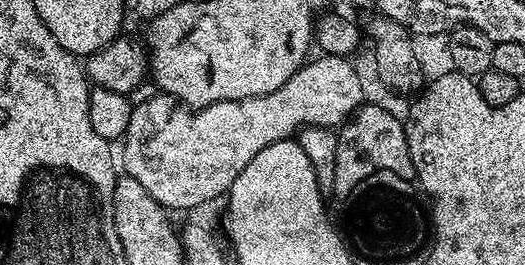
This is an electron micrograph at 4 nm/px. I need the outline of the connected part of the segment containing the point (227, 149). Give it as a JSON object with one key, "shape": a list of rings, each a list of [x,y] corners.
{"shape":[[[327,54],[308,60],[274,93],[257,98],[215,102],[210,106],[191,110],[172,95],[155,93],[147,101],[132,106],[128,129],[123,137],[125,145],[121,167],[124,174],[138,181],[166,210],[193,209],[220,194],[226,194],[235,177],[267,144],[292,138],[303,127],[336,128],[350,118],[363,102],[356,64],[346,56]]]}

